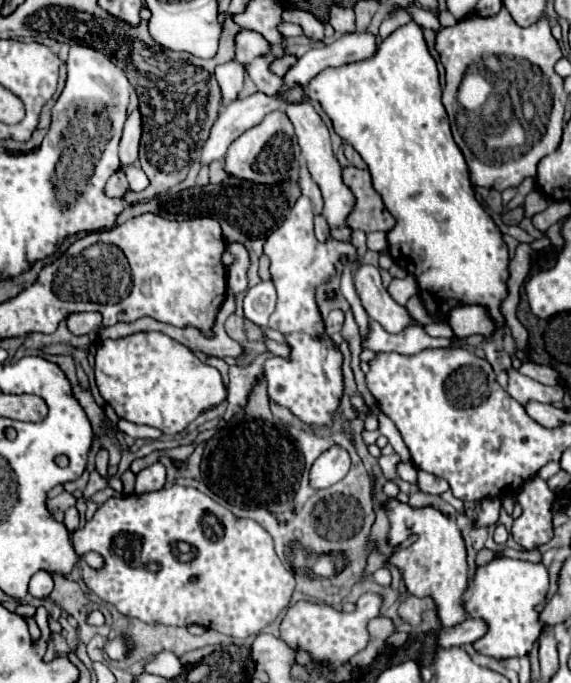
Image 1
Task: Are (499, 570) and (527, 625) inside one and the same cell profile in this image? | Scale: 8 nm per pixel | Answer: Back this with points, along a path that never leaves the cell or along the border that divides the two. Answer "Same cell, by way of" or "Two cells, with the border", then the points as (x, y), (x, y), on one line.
Same cell, by way of (518, 598)

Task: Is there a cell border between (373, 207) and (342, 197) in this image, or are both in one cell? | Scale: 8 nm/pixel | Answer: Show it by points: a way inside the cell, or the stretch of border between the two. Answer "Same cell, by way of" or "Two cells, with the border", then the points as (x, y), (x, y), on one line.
Two cells, with the border (344, 168), (342, 172), (343, 181), (347, 187), (351, 188), (356, 199), (355, 208), (349, 215), (347, 223), (351, 229), (355, 230)

